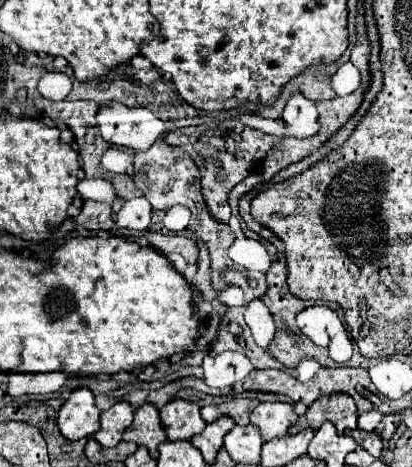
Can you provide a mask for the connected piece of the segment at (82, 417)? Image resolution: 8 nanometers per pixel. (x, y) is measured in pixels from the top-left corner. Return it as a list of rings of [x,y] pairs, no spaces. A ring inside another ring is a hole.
[[[75,389],[57,415],[57,427],[69,441],[91,437],[99,431],[99,409],[89,389]]]

